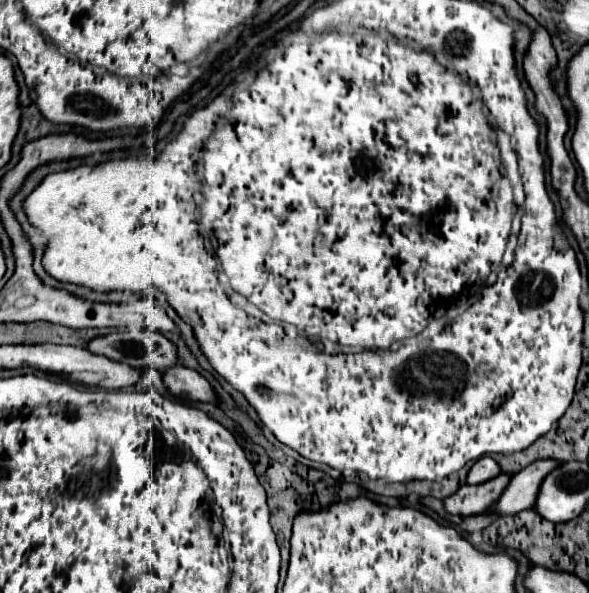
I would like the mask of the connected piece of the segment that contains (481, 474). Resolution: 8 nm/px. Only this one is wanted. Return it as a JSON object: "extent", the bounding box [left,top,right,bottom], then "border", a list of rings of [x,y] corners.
{"extent":[468,456,502,484],"border":[[[482,456],[482,458],[470,468],[470,472],[468,472],[468,484],[482,484],[482,482],[498,476],[500,470],[502,470],[502,468],[500,468],[500,464],[498,464],[494,458]]]}

